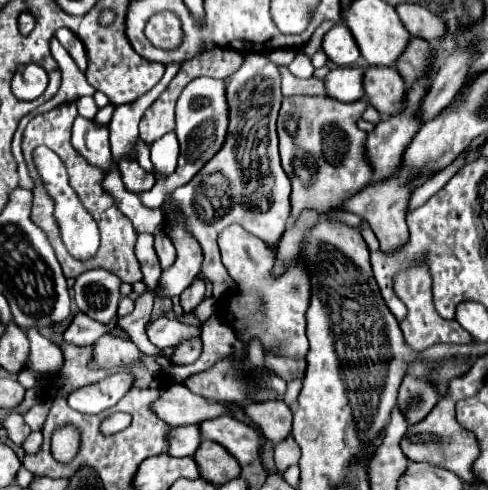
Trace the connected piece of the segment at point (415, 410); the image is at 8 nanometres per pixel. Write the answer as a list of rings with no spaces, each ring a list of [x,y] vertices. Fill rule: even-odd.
[[[408,375],[408,377],[404,377],[404,381],[400,385],[396,405],[402,411],[408,425],[414,425],[432,411],[432,407],[438,403],[438,399],[440,399],[440,395],[430,381]]]

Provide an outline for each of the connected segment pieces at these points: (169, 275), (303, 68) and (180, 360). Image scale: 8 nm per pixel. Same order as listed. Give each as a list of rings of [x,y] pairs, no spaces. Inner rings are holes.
[[[180,223],[172,231],[170,239],[174,243],[176,251],[178,251],[178,259],[160,277],[160,285],[162,285],[160,297],[176,297],[176,295],[180,295],[200,275],[200,245],[196,245],[196,241],[192,241],[184,233]]]
[[[296,53],[296,59],[288,65],[288,69],[298,79],[310,79],[312,73],[314,73],[314,67],[312,67],[310,59],[304,57],[304,53]]]
[[[192,337],[188,341],[182,341],[170,359],[174,365],[188,365],[188,363],[194,363],[200,357],[200,353],[202,353],[202,339]]]

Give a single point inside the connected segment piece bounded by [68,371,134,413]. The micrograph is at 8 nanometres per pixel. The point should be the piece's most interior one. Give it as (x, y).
(100, 396)

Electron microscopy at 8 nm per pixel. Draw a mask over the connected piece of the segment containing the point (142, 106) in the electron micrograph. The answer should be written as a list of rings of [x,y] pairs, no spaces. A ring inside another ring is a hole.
[[[168,65],[162,81],[152,87],[146,95],[136,99],[132,103],[116,106],[110,121],[110,145],[112,145],[112,157],[114,161],[132,159],[136,161],[136,141],[138,141],[138,123],[144,115],[144,111],[158,99],[158,95],[168,87],[172,77],[178,73],[180,65]]]

